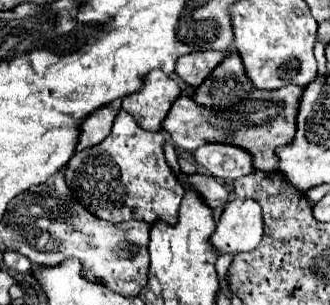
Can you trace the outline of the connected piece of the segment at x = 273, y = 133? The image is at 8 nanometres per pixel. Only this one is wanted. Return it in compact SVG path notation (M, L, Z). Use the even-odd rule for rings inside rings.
M289 85L277 91L255 89L249 101L239 103L239 109L231 107L225 109L223 113L217 113L209 107L201 107L193 103L191 97L181 95L167 113L163 121L163 131L169 133L175 147L181 147L185 151L195 151L205 143L221 143L221 141L245 147L253 155L253 165L259 171L273 171L279 167L275 149L291 145L295 139L295 119L299 113L301 95L303 87L297 85Z

